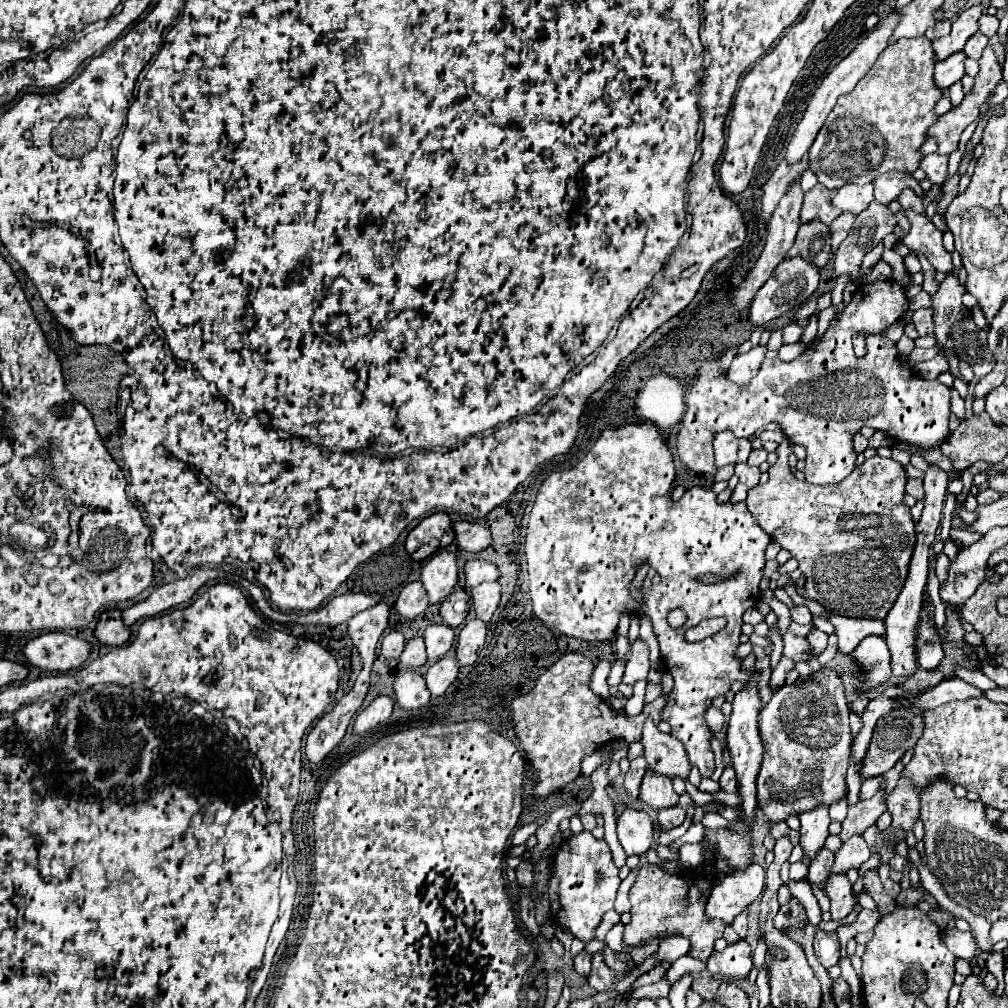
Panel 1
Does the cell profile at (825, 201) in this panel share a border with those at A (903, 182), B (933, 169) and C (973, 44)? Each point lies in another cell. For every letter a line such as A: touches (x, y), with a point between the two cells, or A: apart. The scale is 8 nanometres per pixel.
A: apart
B: apart
C: apart

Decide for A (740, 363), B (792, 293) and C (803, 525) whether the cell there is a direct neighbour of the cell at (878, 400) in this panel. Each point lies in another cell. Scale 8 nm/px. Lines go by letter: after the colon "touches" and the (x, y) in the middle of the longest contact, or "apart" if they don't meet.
A: touches (745, 384)
B: apart
C: touches (831, 482)

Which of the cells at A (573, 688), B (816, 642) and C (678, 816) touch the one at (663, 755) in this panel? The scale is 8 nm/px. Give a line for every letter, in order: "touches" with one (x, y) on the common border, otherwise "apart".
A: touches (643, 724)
B: apart
C: apart

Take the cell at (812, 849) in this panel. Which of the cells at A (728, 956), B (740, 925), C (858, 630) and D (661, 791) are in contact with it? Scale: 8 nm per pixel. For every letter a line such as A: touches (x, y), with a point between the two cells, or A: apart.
A: apart
B: apart
C: apart
D: apart

